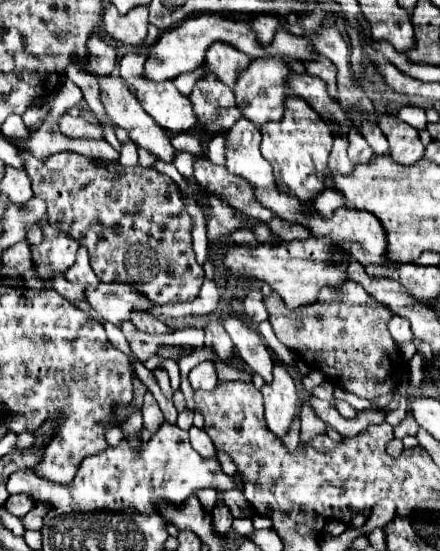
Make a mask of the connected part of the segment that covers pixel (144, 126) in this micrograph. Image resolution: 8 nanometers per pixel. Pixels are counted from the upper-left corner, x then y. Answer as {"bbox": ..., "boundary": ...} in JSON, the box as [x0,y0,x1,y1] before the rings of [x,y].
{"bbox":[100,77,176,163],"boundary":[[[110,77],[100,81],[100,95],[102,95],[102,103],[106,107],[106,113],[112,117],[112,121],[118,125],[118,127],[124,127],[128,133],[130,133],[130,139],[144,147],[146,151],[150,151],[156,159],[160,161],[166,161],[166,163],[172,163],[174,157],[176,157],[176,149],[170,145],[170,137],[166,135],[166,131],[154,123],[154,119],[140,107],[138,99],[134,97],[134,93],[130,93],[130,89],[122,83],[122,81],[112,81]]]}

